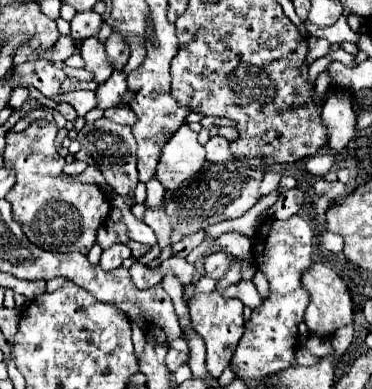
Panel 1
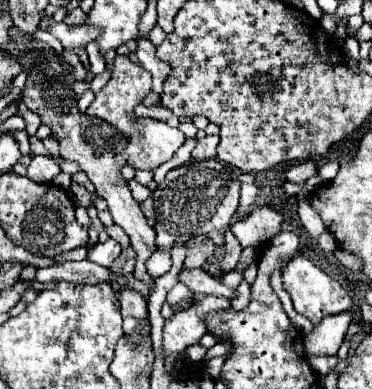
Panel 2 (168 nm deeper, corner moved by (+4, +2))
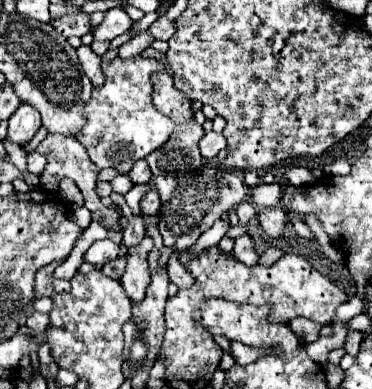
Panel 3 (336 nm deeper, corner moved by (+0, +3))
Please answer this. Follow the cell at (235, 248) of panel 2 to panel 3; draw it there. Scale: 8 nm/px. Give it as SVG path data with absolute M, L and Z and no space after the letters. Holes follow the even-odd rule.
M248 234L236 238L236 244L234 244L232 254L234 254L240 262L244 262L246 266L254 266L254 264L258 264L258 258L260 258L254 240L252 240Z

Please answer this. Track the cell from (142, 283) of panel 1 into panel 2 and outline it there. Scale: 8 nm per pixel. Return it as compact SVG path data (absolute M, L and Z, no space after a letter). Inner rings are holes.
M164 251L152 253L152 257L146 261L146 269L148 269L148 275L150 275L152 279L158 279L160 275L168 273L170 267L172 267L170 253L164 253Z

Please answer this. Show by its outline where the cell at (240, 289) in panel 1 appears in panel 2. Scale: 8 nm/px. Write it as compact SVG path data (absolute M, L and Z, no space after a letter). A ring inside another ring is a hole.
M192 269L192 271L182 271L180 273L180 281L190 287L194 293L198 295L216 295L216 297L226 297L226 299L234 299L236 291L226 287L222 281L206 275L204 269Z

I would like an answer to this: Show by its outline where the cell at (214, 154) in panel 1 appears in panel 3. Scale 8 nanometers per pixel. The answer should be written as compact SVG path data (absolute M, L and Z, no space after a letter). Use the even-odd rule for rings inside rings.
M206 132L204 138L200 140L200 150L202 150L202 156L206 160L212 160L216 158L216 154L226 148L226 138L222 134L216 134L216 132Z

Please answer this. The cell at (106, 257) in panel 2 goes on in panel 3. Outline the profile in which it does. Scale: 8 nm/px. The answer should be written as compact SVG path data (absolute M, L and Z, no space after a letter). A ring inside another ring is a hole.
M108 238L98 240L84 254L84 262L88 262L88 264L106 264L106 262L110 262L118 256L118 250L120 250L120 246L114 244L112 240L108 240Z

